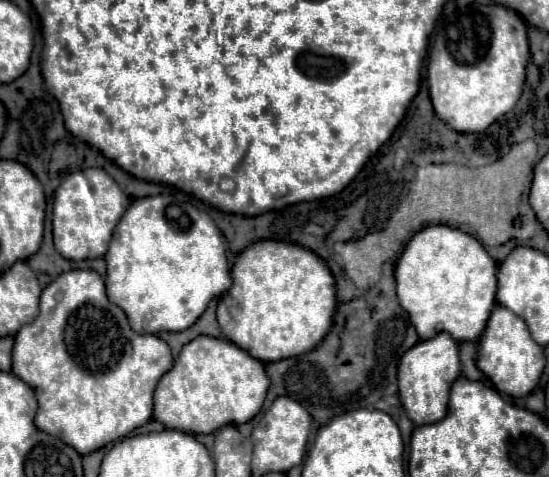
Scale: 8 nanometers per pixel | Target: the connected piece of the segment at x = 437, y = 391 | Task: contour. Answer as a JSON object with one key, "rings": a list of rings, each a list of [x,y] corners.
{"rings":[[[437,334],[429,340],[419,340],[413,350],[405,352],[397,366],[399,398],[407,416],[417,424],[433,424],[445,416],[449,402],[449,388],[459,376],[459,348],[449,334]]]}

